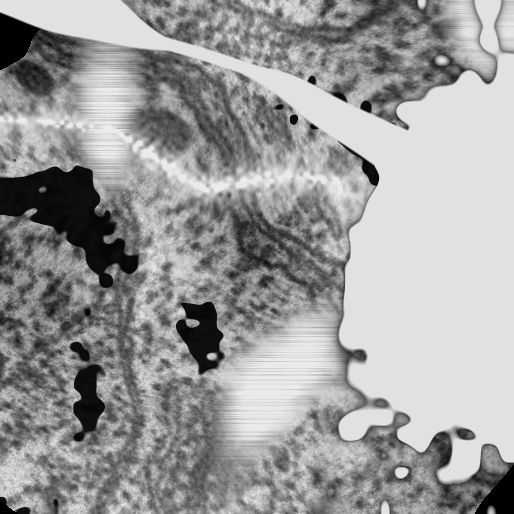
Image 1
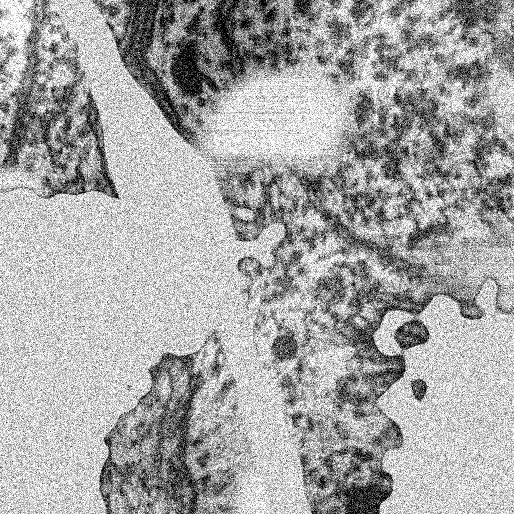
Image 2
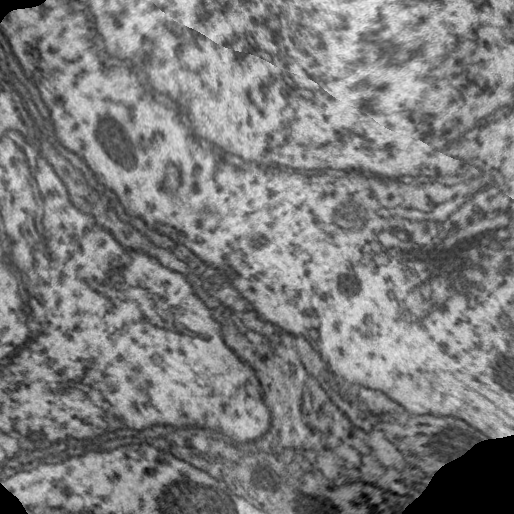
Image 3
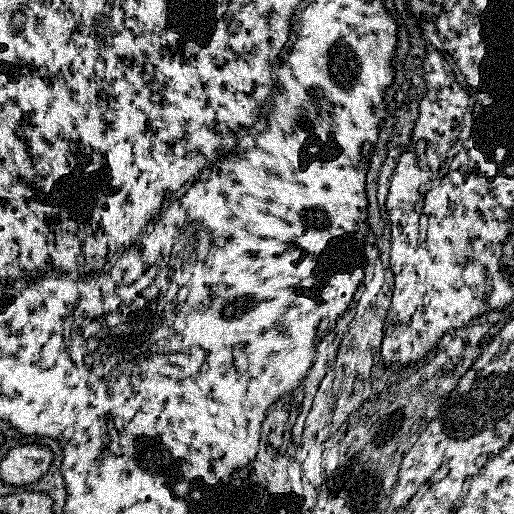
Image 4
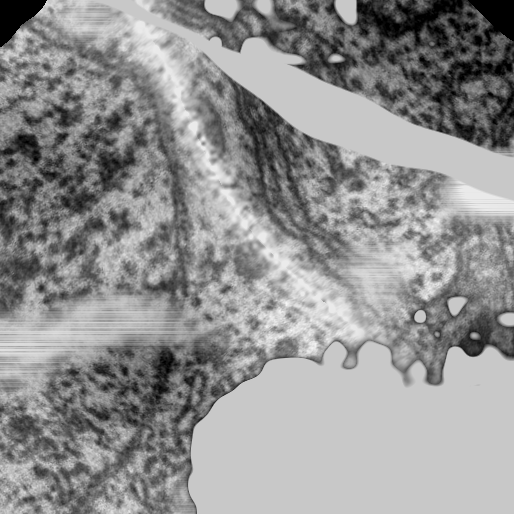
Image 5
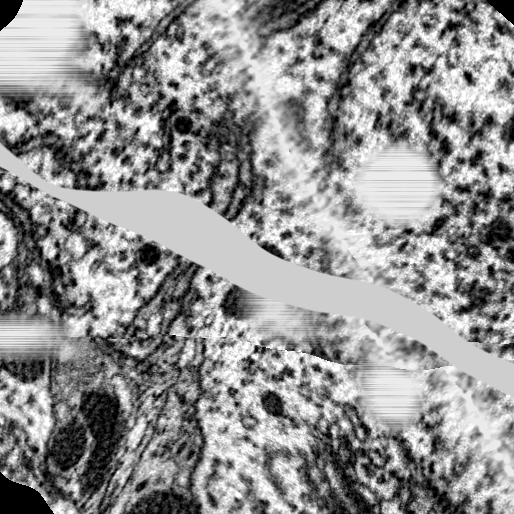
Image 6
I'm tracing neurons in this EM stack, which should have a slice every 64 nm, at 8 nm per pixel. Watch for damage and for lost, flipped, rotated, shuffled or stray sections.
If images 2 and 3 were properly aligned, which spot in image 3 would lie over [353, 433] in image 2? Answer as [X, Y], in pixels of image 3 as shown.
[443, 338]

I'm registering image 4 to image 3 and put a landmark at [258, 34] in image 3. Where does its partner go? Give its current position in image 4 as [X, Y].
[145, 88]

